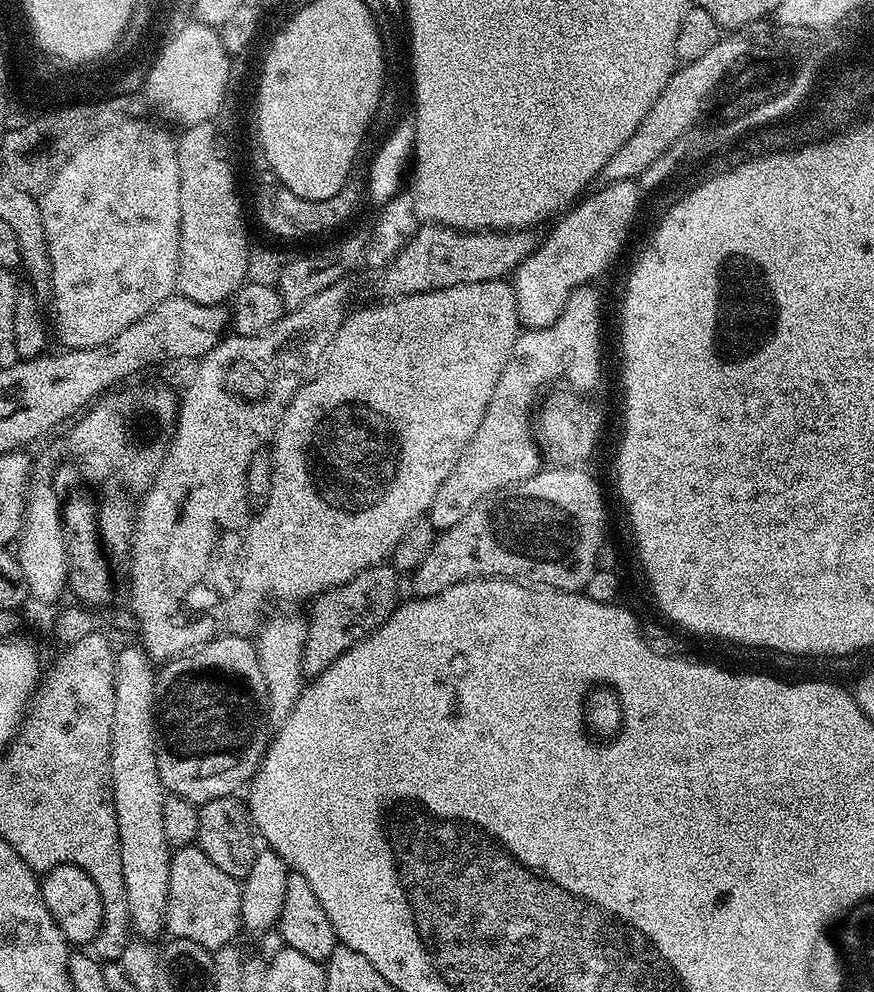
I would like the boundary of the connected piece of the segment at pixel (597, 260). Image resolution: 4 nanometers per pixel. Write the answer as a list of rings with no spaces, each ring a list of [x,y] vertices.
[[[634,180],[605,184],[597,189],[597,192],[589,191],[567,209],[551,225],[553,228],[548,237],[545,240],[543,237],[536,249],[511,273],[518,318],[525,329],[545,328],[553,324],[570,294],[584,284],[596,282],[623,250],[632,232],[632,223],[640,212],[641,189]]]

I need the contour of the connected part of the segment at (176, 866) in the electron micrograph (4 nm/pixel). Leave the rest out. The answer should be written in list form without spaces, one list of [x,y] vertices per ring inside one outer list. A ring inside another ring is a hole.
[[[199,846],[178,848],[172,852],[168,879],[168,909],[164,927],[172,938],[190,938],[198,946],[215,950],[233,943],[240,926],[240,884],[226,870],[218,870]]]

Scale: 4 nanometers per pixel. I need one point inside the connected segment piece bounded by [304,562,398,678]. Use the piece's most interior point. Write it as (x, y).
(341, 617)

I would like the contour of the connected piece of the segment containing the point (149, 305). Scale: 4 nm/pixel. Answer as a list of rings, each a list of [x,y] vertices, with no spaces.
[[[129,118],[120,124],[115,124],[99,132],[84,143],[64,165],[56,171],[55,176],[48,181],[48,187],[43,189],[39,197],[42,210],[42,226],[46,230],[46,246],[50,246],[50,270],[52,271],[52,299],[56,304],[56,320],[54,316],[54,332],[60,335],[65,349],[93,348],[102,346],[122,330],[130,330],[138,318],[150,314],[154,306],[162,303],[167,296],[177,291],[180,278],[180,175],[178,174],[177,137],[171,136],[164,128],[151,124],[148,120]]]

